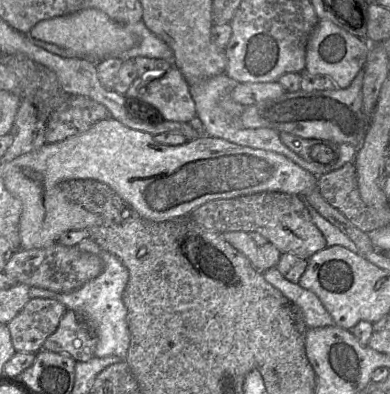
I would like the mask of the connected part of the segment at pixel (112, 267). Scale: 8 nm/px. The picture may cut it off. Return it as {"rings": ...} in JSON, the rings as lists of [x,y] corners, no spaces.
{"rings":[[[86,238],[77,244],[77,247],[91,254],[98,255],[103,262],[102,272],[94,279],[85,283],[78,290],[71,293],[57,293],[38,287],[29,288],[31,298],[49,298],[62,303],[67,310],[76,312],[84,317],[94,328],[98,342],[95,349],[95,357],[106,357],[115,355],[125,360],[130,345],[130,332],[127,324],[127,309],[123,303],[123,292],[128,282],[128,270],[122,262],[102,250],[92,239]]]}

